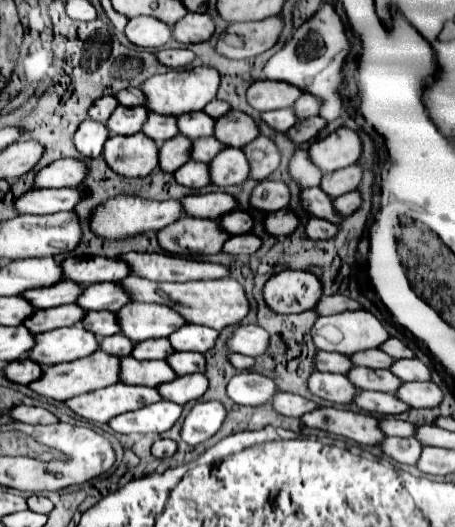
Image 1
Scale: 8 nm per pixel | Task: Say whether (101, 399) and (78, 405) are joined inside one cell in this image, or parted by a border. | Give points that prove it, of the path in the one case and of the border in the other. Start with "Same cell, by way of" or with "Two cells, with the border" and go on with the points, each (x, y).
Same cell, by way of (89, 401)

